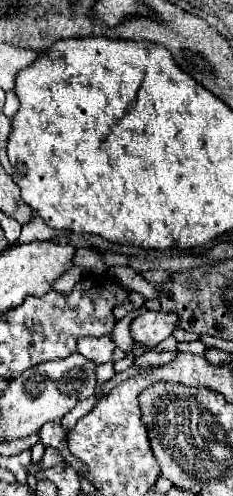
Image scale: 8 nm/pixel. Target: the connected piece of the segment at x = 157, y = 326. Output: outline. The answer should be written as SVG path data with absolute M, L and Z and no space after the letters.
M144 311L130 323L130 333L136 343L146 347L156 347L160 341L172 335L176 329L178 317L174 313L162 311Z

